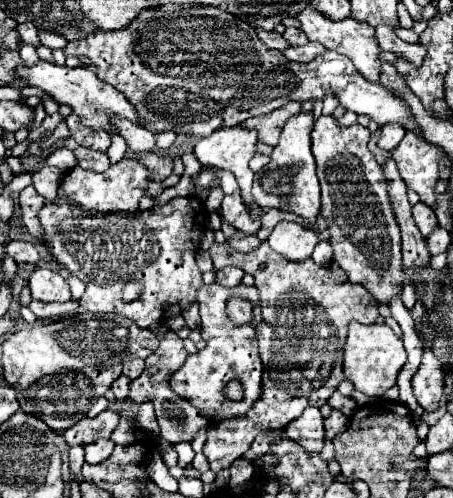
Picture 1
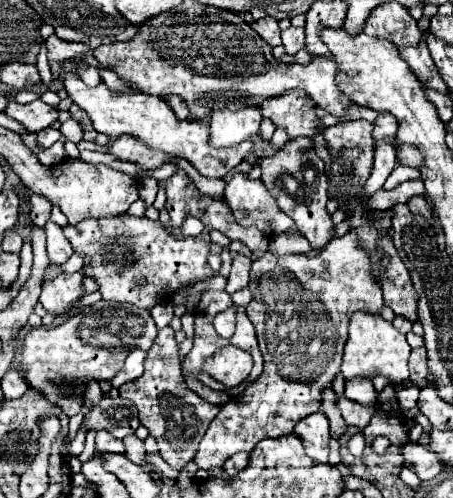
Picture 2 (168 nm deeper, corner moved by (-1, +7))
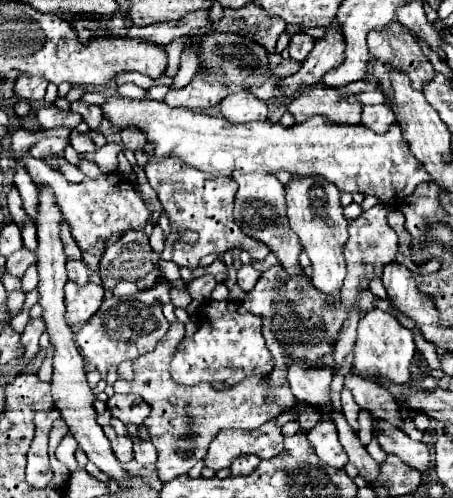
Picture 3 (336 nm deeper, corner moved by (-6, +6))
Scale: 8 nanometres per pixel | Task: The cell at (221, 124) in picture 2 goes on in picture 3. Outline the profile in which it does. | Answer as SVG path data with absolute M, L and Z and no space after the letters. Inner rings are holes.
M240 90L240 92L234 92L234 94L226 96L220 102L220 112L232 124L266 120L268 118L266 104L262 100L258 100L254 94L250 94L248 90Z

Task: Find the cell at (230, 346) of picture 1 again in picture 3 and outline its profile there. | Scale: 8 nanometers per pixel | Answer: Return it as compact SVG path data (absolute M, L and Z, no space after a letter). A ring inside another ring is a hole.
M228 300L206 302L202 306L198 314L198 330L194 332L194 336L184 338L180 342L170 362L172 380L184 386L192 386L198 382L216 382L216 380L236 384L248 374L268 376L272 368L274 360L266 350L260 318L244 310L240 302L236 302L236 306L228 306Z

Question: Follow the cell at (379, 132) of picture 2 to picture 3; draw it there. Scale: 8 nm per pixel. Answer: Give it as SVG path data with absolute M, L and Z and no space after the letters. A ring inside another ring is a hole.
M388 104L378 106L364 106L362 112L362 124L378 134L384 134L392 124L396 122L396 116Z

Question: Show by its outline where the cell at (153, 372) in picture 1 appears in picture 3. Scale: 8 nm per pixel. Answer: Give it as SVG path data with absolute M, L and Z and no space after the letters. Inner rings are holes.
M172 322L164 338L158 342L158 346L142 354L134 360L134 380L116 380L114 392L132 392L140 394L150 406L152 412L144 420L150 440L154 442L158 450L158 478L162 482L174 480L176 476L188 473L188 471L206 456L208 444L214 440L214 436L220 430L226 428L244 428L244 430L256 430L264 422L276 418L278 414L290 410L296 404L294 394L290 392L288 384L278 386L276 390L270 388L268 378L244 378L240 384L232 386L228 392L212 388L212 384L196 384L196 386L180 386L172 380L168 372L170 358L184 338L184 324Z

